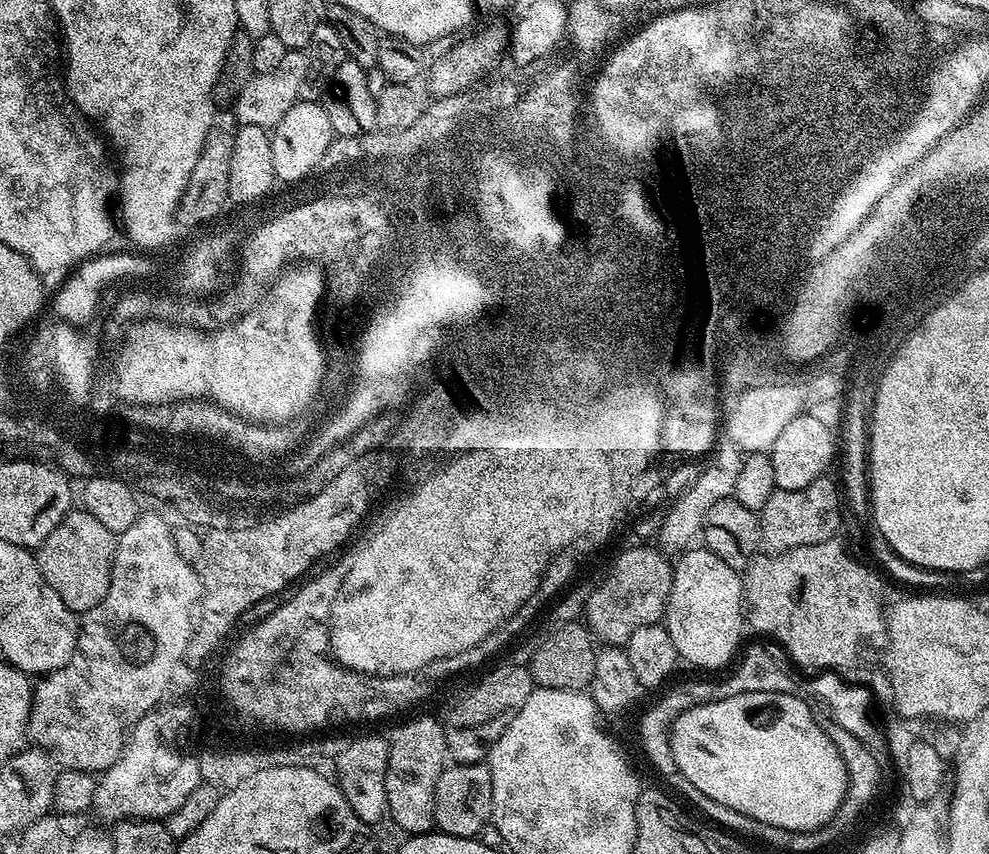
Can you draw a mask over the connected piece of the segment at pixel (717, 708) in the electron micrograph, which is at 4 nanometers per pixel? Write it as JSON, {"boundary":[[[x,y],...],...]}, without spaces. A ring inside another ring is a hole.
{"boundary":[[[743,692],[737,696],[727,696],[725,700],[713,704],[699,704],[693,708],[685,708],[682,715],[672,723],[670,739],[672,763],[677,773],[685,775],[698,790],[716,799],[722,806],[730,806],[730,810],[746,814],[758,822],[766,822],[766,826],[778,826],[791,832],[814,832],[817,828],[823,828],[838,810],[848,789],[848,768],[844,765],[844,759],[838,754],[834,742],[830,742],[820,722],[812,716],[807,699],[792,696],[789,692]]]}

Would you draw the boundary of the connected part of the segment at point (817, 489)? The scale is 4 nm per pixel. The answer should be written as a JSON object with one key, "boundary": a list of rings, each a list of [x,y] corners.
{"boundary":[[[828,474],[819,476],[814,482],[810,482],[810,486],[802,486],[802,490],[782,490],[781,488],[777,488],[774,494],[770,494],[770,502],[766,502],[766,506],[758,514],[760,521],[760,538],[765,545],[768,543],[769,546],[772,547],[769,549],[775,550],[776,552],[785,552],[786,550],[797,548],[798,546],[814,546],[818,542],[826,542],[837,535],[836,531],[840,528],[840,500],[842,504],[842,492],[838,487],[837,481],[835,484],[830,477],[831,475]]]}

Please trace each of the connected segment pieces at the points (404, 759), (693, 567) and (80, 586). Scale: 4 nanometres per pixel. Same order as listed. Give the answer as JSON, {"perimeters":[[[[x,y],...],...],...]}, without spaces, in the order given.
{"perimeters":[[[[420,716],[417,720],[408,720],[393,730],[388,742],[388,769],[386,770],[386,794],[388,795],[388,816],[404,834],[422,836],[433,831],[436,819],[434,818],[434,790],[438,786],[438,778],[449,759],[444,725],[439,719],[432,716]]],[[[696,547],[685,551],[679,557],[681,560],[675,561],[666,609],[666,627],[670,638],[674,638],[674,646],[683,663],[693,664],[696,668],[727,669],[741,647],[740,635],[744,628],[746,632],[742,576],[739,571],[736,573],[733,565],[722,562],[722,558],[707,548]]],[[[83,510],[69,511],[68,515],[58,522],[44,543],[35,553],[36,565],[42,570],[46,582],[66,602],[71,612],[83,614],[98,606],[106,598],[112,581],[112,559],[116,553],[117,537],[94,514]]]]}

